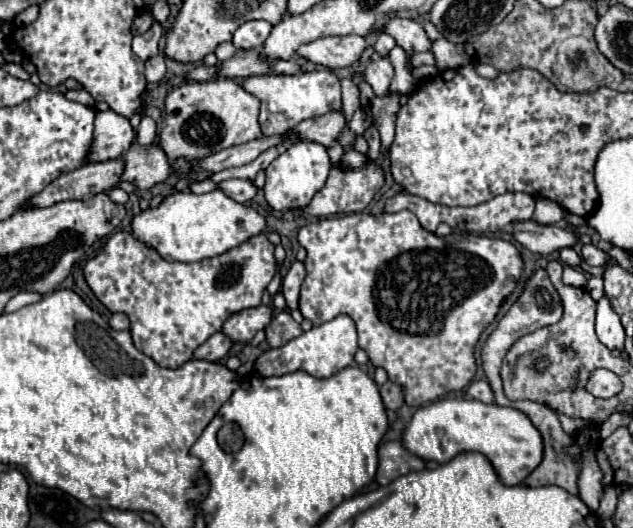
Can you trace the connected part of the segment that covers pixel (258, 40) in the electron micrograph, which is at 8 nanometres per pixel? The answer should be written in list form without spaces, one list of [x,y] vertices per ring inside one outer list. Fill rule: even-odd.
[[[246,21],[234,31],[232,45],[236,49],[258,49],[270,35],[272,25],[268,21]]]

